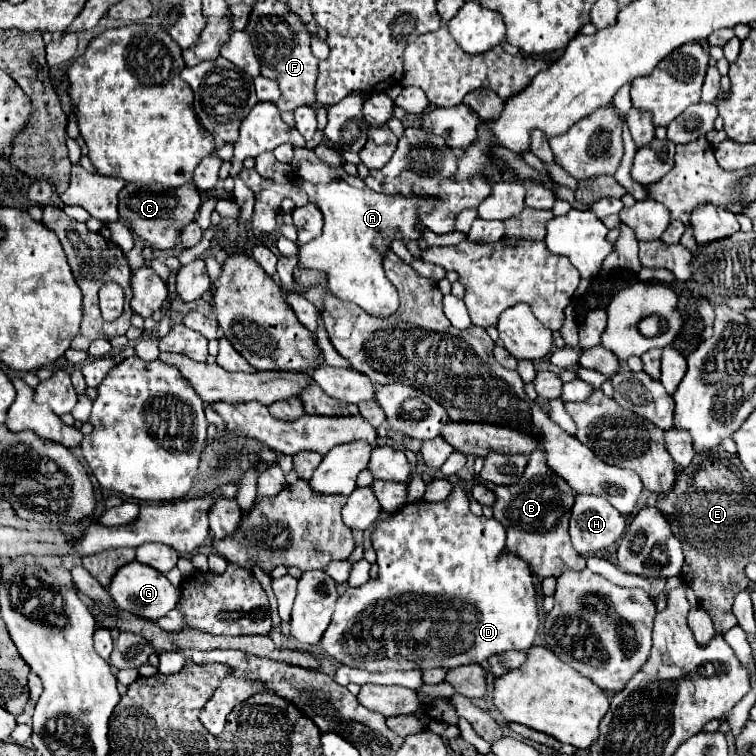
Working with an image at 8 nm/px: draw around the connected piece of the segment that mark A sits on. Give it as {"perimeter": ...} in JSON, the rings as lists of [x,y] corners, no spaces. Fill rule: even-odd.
{"perimeter":[[[330,183],[316,189],[316,207],[324,215],[324,233],[298,251],[298,267],[326,273],[328,289],[340,301],[356,303],[370,315],[390,317],[398,311],[398,291],[384,273],[384,257],[392,241],[420,241],[424,223],[420,213],[430,213],[440,203],[434,195],[394,193],[384,195],[368,187],[356,189],[348,183]]]}

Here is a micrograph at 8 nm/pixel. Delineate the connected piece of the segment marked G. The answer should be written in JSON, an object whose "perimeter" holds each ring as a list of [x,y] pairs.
{"perimeter":[[[132,561],[126,567],[120,567],[118,575],[114,575],[114,579],[112,579],[110,587],[108,587],[108,593],[110,593],[110,597],[114,599],[114,603],[120,609],[124,609],[124,611],[128,611],[132,615],[150,619],[150,621],[156,621],[156,619],[164,617],[180,601],[180,589],[174,587],[166,579],[166,575],[162,575],[160,571],[148,567],[148,565],[140,563],[140,561]]]}

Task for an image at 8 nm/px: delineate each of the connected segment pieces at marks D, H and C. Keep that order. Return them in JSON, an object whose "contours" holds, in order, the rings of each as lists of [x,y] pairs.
{"contours":[[[[454,485],[452,493],[448,495],[446,501],[440,503],[428,503],[428,501],[414,501],[406,503],[406,507],[398,509],[396,513],[386,515],[380,519],[372,531],[372,547],[378,555],[378,577],[370,579],[362,587],[350,587],[336,603],[334,617],[330,621],[330,627],[326,629],[326,635],[322,635],[318,647],[326,651],[332,659],[336,659],[342,665],[356,667],[356,669],[366,669],[366,671],[390,671],[390,669],[426,669],[426,667],[444,667],[444,669],[454,669],[460,665],[470,665],[470,663],[484,663],[490,655],[516,649],[516,651],[526,651],[532,647],[540,617],[538,617],[538,595],[534,587],[534,577],[528,569],[528,563],[520,557],[514,555],[512,551],[506,551],[506,529],[502,523],[498,523],[494,517],[484,517],[484,515],[474,515],[468,509],[468,495],[460,485]]],[[[578,495],[570,517],[572,547],[580,555],[600,551],[624,535],[626,521],[606,499],[598,495]]],[[[126,183],[120,191],[120,205],[118,213],[120,219],[132,227],[134,235],[142,241],[146,241],[154,249],[174,249],[180,231],[196,219],[196,213],[200,209],[202,197],[200,191],[192,185],[186,183],[182,187],[162,187],[162,185],[136,185],[136,183]]]]}

